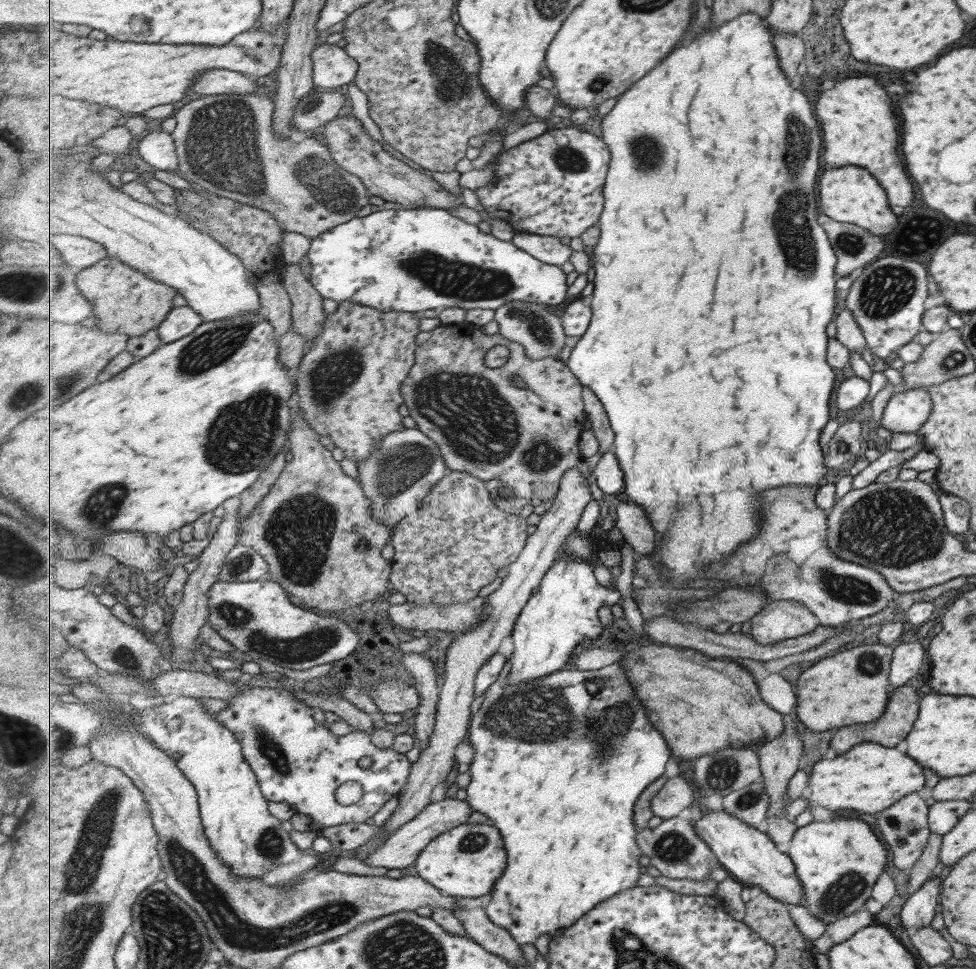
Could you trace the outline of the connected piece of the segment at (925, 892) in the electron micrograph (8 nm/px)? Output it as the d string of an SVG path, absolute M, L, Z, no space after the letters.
M942 875L927 879L915 892L912 892L901 907L901 925L909 935L919 928L930 925L938 905Z

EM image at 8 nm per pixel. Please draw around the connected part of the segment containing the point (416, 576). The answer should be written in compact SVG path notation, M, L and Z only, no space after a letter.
M450 471L427 498L420 512L405 517L393 530L390 544L395 548L390 582L412 606L438 602L445 606L469 602L479 596L479 590L495 582L499 572L518 561L528 538L525 517L501 510L491 499L486 481L468 472Z

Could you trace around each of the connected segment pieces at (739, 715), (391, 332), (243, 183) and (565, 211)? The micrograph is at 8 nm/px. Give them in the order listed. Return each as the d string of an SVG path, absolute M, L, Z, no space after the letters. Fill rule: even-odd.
M628 643L620 660L628 679L636 688L639 700L649 712L651 722L662 731L670 749L679 758L694 760L732 746L755 745L777 738L785 730L785 718L763 702L753 675L728 658L711 658L702 651L664 643Z
M351 301L339 302L336 311L326 316L324 320L324 331L317 337L314 345L306 351L306 355L302 358L302 363L296 369L298 380L297 392L301 395L300 405L305 418L307 418L307 424L313 427L313 430L320 436L331 438L335 442L336 447L344 452L345 458L356 462L357 465L361 464L363 460L369 460L381 448L381 442L385 442L387 436L401 432L401 430L407 430L403 426L403 416L399 414L399 406L405 402L405 399L402 397L402 385L406 378L410 376L411 369L414 368L414 364L417 362L417 336L421 334L421 330L419 330L420 317L420 313L401 311L383 312L370 306L355 304Z
M255 92L255 94L245 95L203 95L181 107L173 115L176 119L176 127L172 135L176 144L179 168L180 172L182 172L182 176L192 183L192 185L207 190L209 193L269 211L279 221L279 224L283 226L283 230L286 230L286 232L297 232L312 239L321 236L324 232L335 228L335 226L346 224L357 218L359 212L369 204L369 198L371 198L371 194L367 186L365 186L363 179L350 173L347 169L344 169L343 166L335 160L330 148L324 144L317 134L305 136L302 139L282 139L274 129L274 120L276 119L275 113L275 101L267 92Z
M565 127L547 130L542 135L503 151L494 166L494 177L484 187L473 190L486 213L493 219L511 223L517 232L565 238L580 237L590 226L600 223L606 206L606 178L610 170L610 147L591 132Z

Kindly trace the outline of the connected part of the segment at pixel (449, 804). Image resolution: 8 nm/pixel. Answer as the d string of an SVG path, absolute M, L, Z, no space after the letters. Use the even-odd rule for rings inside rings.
M455 798L443 799L437 803L431 803L422 810L422 813L411 822L408 822L402 829L390 836L387 842L383 841L377 850L374 850L363 860L369 866L381 866L383 868L405 868L406 866L415 865L422 853L430 842L437 837L446 833L448 830L457 828L463 823L467 824L471 814L475 809L469 804L468 799L458 800Z

